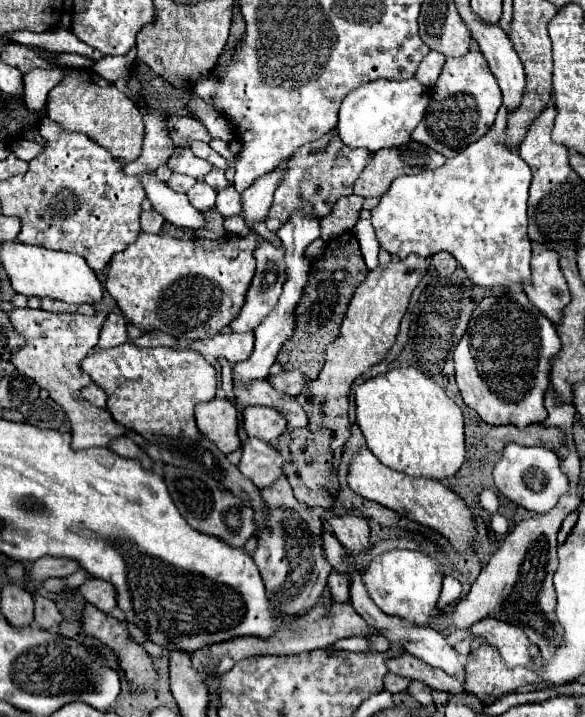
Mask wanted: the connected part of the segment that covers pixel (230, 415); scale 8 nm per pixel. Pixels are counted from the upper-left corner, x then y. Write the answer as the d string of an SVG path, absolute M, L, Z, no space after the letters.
M213 398L195 406L195 420L203 436L213 440L221 452L229 454L239 448L237 410L229 398Z

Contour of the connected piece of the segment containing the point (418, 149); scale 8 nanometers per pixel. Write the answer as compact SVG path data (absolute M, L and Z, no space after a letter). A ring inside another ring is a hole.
M407 142L403 146L395 146L395 148L385 148L385 150L377 150L371 158L371 162L365 166L365 170L361 172L361 176L355 180L353 184L353 194L357 196L383 196L391 182L397 178L397 176L403 176L403 174L419 174L423 170L433 170L433 168L439 168L441 164L445 164L445 156L433 152L431 148L425 148L423 144L419 142Z

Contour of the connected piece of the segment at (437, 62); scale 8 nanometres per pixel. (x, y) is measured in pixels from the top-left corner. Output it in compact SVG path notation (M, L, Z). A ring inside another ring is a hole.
M429 52L423 58L423 62L419 64L417 74L415 74L415 78L419 80L419 84L423 84L427 88L433 88L435 82L437 82L437 78L439 78L439 74L441 74L443 62L445 62L445 56L441 56L437 52Z

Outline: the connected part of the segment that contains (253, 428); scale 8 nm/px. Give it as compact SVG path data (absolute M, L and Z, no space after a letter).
M261 406L245 408L243 428L245 428L249 438L267 440L267 444L271 444L285 430L285 424L287 424L285 418L279 412L275 412L275 410L261 408Z

